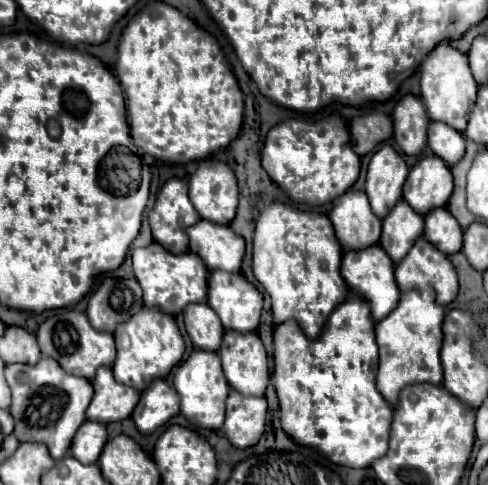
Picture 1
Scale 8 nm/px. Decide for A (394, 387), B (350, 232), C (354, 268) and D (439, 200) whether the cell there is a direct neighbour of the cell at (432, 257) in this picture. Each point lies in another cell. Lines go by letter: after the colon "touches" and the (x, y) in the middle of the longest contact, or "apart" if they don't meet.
A: touches (434, 292)
B: apart
C: touches (395, 279)
D: apart

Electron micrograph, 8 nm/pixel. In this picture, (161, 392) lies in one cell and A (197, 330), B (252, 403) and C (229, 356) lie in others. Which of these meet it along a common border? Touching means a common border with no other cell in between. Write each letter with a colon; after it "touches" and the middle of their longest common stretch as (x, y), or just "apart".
A: apart
B: apart
C: apart

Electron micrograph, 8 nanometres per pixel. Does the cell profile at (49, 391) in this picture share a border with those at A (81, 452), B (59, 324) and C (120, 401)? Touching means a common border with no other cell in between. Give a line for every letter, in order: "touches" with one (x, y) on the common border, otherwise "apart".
A: touches (74, 435)
B: touches (64, 369)
C: touches (91, 399)

